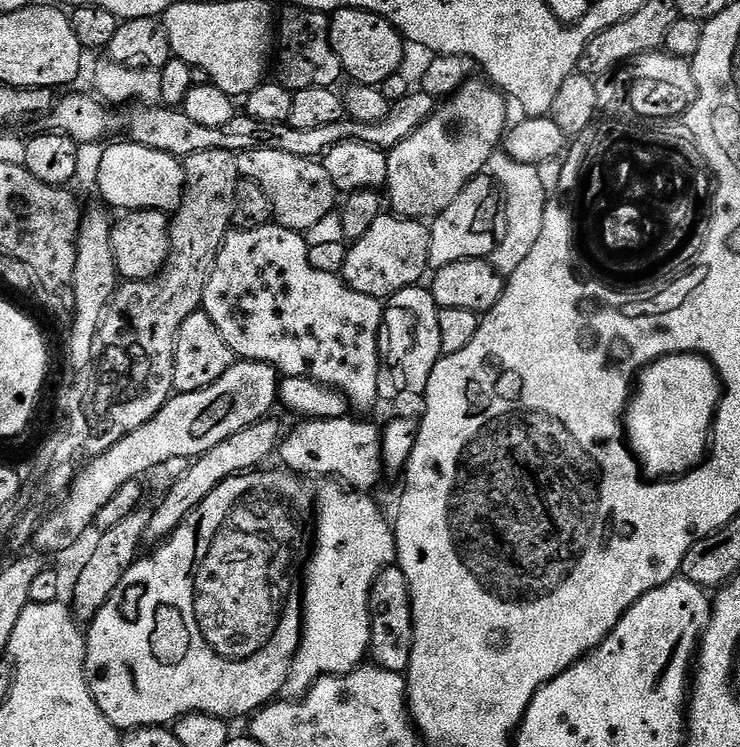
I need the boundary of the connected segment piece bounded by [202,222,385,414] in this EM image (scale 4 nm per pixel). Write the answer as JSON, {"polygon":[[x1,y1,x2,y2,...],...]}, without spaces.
{"polygon":[[275,222,263,224,261,228,229,231,207,280,202,310,218,326,218,334,226,338,233,357,268,364,281,377,305,376,336,388,355,411,356,408,360,411,357,413,368,414,379,401,379,332,385,305,375,296,356,292,337,273,335,276,315,268,308,255,307,239]]}

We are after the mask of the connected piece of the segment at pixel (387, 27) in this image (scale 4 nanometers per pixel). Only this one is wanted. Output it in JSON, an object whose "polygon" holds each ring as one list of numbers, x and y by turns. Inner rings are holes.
{"polygon":[[340,8,331,13,328,29,330,46,334,46,334,54,338,54,338,62,349,81,381,86,390,75,401,71,406,41,386,18,357,8]]}

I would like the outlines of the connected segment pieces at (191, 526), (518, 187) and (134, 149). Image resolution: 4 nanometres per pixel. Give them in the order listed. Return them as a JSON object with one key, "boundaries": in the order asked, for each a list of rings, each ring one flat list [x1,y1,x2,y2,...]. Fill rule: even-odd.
{"boundaries":[[[287,470,279,471,259,473,261,482,269,484,272,488,256,488,257,473,255,471,241,472,240,475,231,476,229,480,218,485,214,494,210,494,206,502,199,504,178,526,178,530,174,530,174,534,170,534,168,539,159,546,153,547,148,557,137,559,129,566,125,576,114,590,114,594,110,594,106,606,102,606,102,610,98,610,91,624,87,625,88,645,82,653,82,660,84,660,82,671,88,679,88,689,94,702,98,702,98,710,106,714,106,718,115,728,131,730,172,726,183,716,189,716,192,712,225,718,233,718,232,716,248,718,267,704,273,703,283,693,288,671,294,662,297,650,300,649,300,636,304,632,302,584,299,579,292,580,292,576,298,575,299,577,306,568,304,527,307,524,309,527,314,516,314,496,313,493,308,493,308,488,304,485,307,483,297,473],[241,648,256,648,258,652,245,660,233,658,234,650,241,650]],[[497,150,489,158,486,172,502,189,506,214,506,238,498,242,490,259,492,265,500,271,500,275,507,278,514,274,514,270,518,270,518,266,522,266,522,261,538,243,538,233,542,231,542,217,546,214,550,193,542,186,537,165,514,162,514,158,510,158,510,154,503,150]],[[109,143,109,148,100,156,100,165,96,168,96,184,100,187,101,196,99,199,109,209,121,208,119,211,124,214,146,210,165,214,175,212,184,200,183,163,177,157,162,154,162,150,154,150,150,146,123,143]]]}

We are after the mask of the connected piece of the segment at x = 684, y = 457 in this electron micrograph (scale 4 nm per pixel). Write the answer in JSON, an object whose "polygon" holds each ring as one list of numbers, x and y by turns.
{"polygon":[[699,353,664,356,641,369,634,393,625,411,625,433,651,472,680,472,680,468,703,465,700,448,711,449,712,428,708,424,712,408,721,402,716,396,716,380]]}

